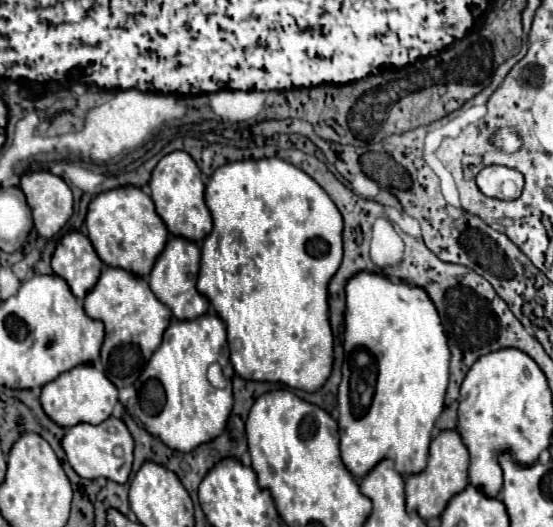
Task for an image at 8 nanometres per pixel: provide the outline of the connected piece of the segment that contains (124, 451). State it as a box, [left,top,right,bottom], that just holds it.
[63,417,133,483]

